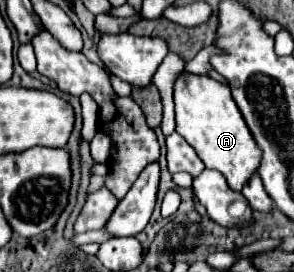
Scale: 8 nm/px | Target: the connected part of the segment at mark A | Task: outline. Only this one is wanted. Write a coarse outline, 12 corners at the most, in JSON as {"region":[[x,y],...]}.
{"region":[[181,72],[177,132],[241,190],[261,150],[229,84]]}

